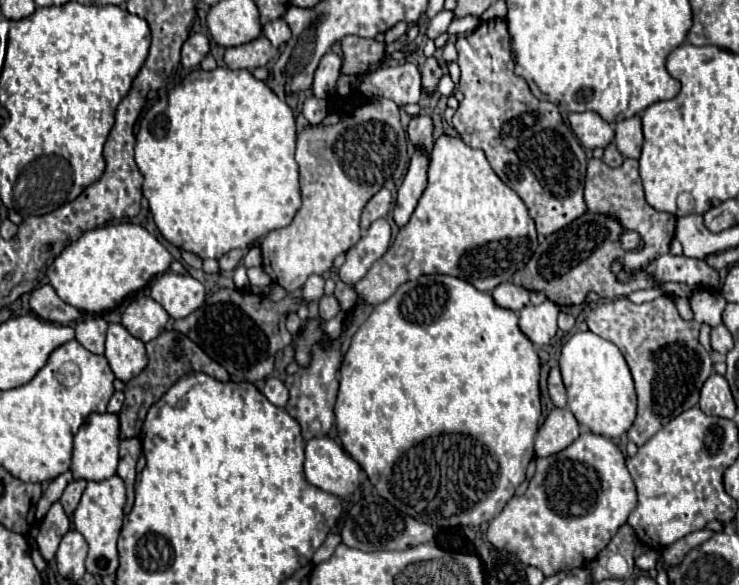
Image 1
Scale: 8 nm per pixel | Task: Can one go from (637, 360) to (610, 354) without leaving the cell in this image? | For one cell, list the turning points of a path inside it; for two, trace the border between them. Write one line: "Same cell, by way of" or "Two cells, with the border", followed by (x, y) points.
Two cells, with the border (589, 330), (602, 337), (602, 339), (614, 343), (626, 358), (626, 363), (630, 368), (636, 387), (637, 415), (634, 424), (628, 429), (625, 437)

